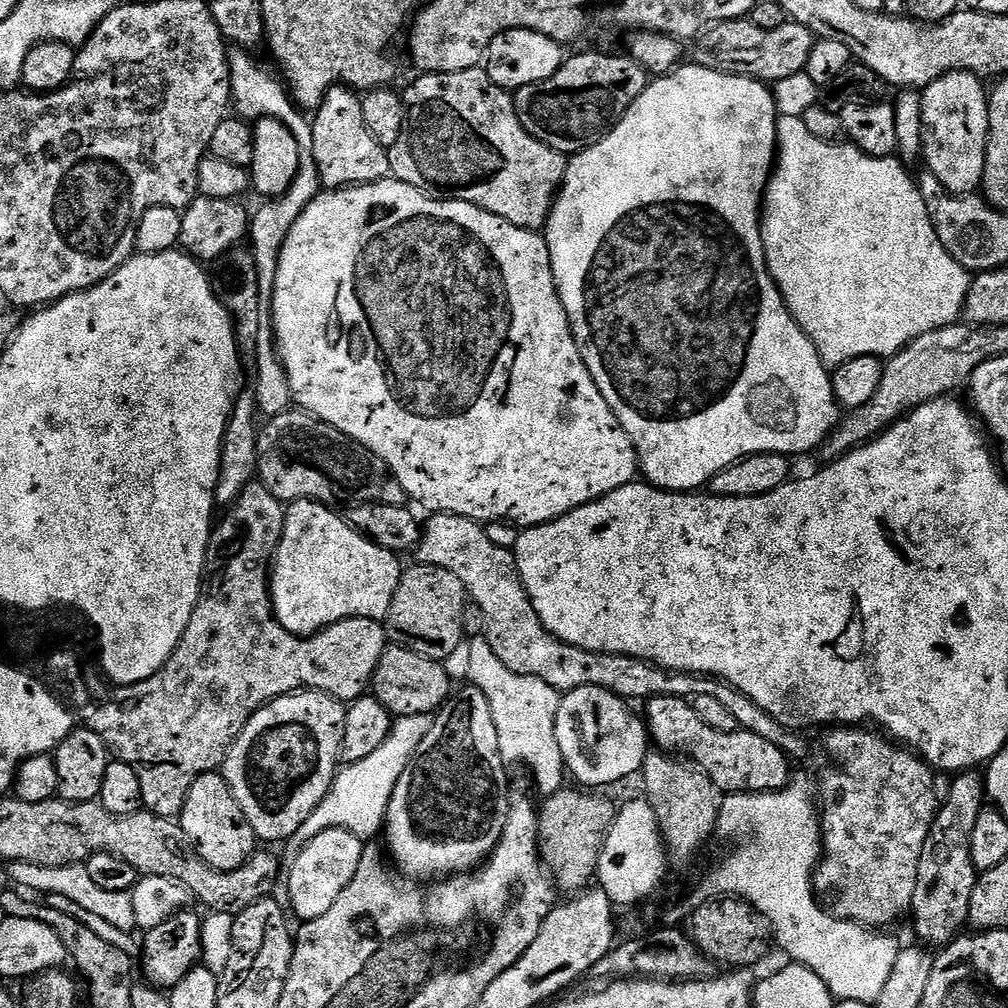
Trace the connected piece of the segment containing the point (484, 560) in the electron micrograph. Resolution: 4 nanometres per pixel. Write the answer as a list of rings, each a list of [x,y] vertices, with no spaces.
[[[436,514],[431,519],[429,524],[423,525],[420,544],[414,549],[415,559],[421,564],[442,566],[442,570],[458,574],[467,599],[486,614],[486,637],[494,654],[514,674],[541,679],[561,694],[582,686],[605,688],[625,702],[644,702],[653,696],[677,696],[686,701],[698,696],[715,698],[730,710],[730,714],[734,714],[739,729],[758,734],[758,738],[766,738],[766,742],[774,742],[774,746],[793,761],[807,758],[808,744],[800,737],[803,735],[799,731],[782,726],[782,722],[766,714],[762,706],[750,702],[746,694],[730,687],[725,680],[717,680],[715,676],[696,676],[692,672],[668,672],[633,656],[591,652],[562,642],[542,626],[516,569],[515,555],[509,549],[494,546],[494,542],[486,538],[481,521],[447,514]]]

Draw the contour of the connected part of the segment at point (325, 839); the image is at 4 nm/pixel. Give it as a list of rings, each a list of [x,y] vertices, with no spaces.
[[[331,828],[330,830],[326,830],[322,834],[318,834],[318,838],[314,838],[308,845],[306,846],[306,850],[302,850],[302,854],[298,854],[298,858],[296,860],[291,861],[290,867],[292,867],[292,873],[289,874],[287,873],[286,876],[286,884],[288,880],[288,900],[287,903],[290,905],[292,903],[292,908],[294,911],[296,911],[296,916],[297,916],[297,921],[303,922],[305,920],[313,920],[314,918],[322,918],[322,914],[326,914],[326,910],[330,910],[330,906],[334,906],[334,902],[338,902],[338,894],[342,894],[342,890],[346,890],[346,886],[350,886],[350,878],[354,878],[354,874],[358,874],[358,862],[362,862],[362,854],[364,853],[364,846],[365,846],[365,841],[359,840],[357,836],[354,834],[350,834],[348,831],[345,830],[345,828]]]

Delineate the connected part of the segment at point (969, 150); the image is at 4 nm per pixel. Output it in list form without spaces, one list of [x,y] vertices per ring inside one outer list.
[[[948,72],[923,89],[922,120],[924,122],[923,163],[927,171],[942,182],[944,189],[954,196],[971,196],[984,183],[984,167],[986,166],[986,150],[988,149],[988,132],[990,118],[988,117],[988,92],[985,81],[972,72]]]

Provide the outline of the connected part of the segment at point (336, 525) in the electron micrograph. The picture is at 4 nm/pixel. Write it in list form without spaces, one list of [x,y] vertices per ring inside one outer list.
[[[293,500],[287,505],[282,538],[270,565],[272,614],[295,636],[312,636],[321,628],[350,618],[383,621],[400,585],[400,560],[397,553],[378,546],[356,531],[341,513],[339,516],[329,505],[319,504],[317,500]]]

